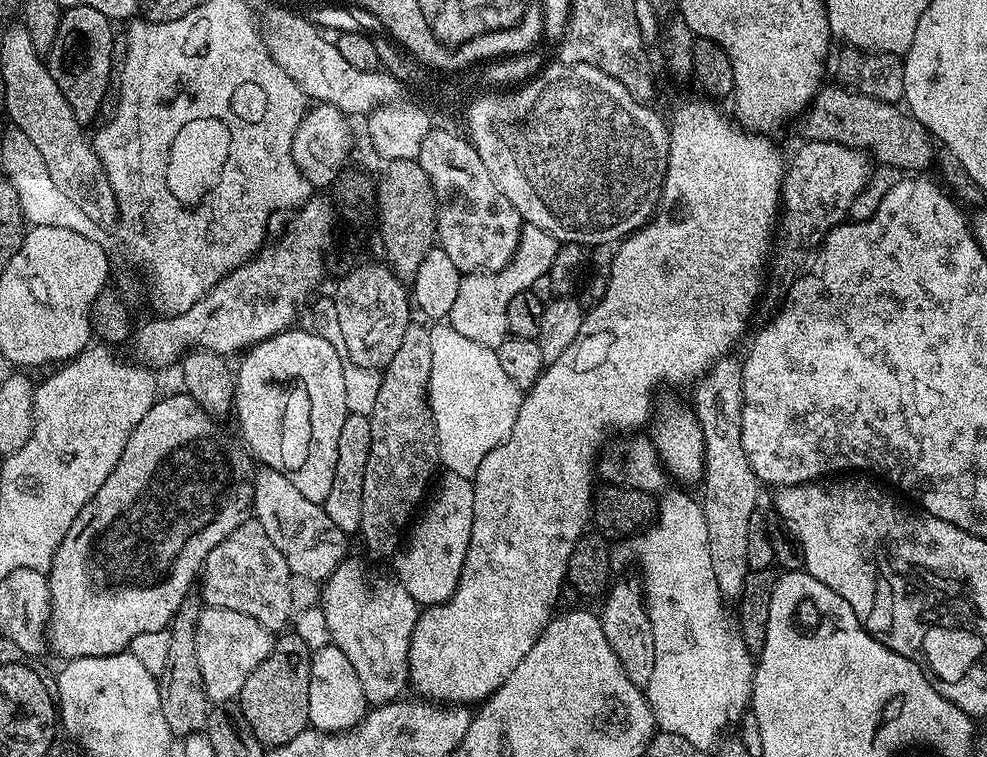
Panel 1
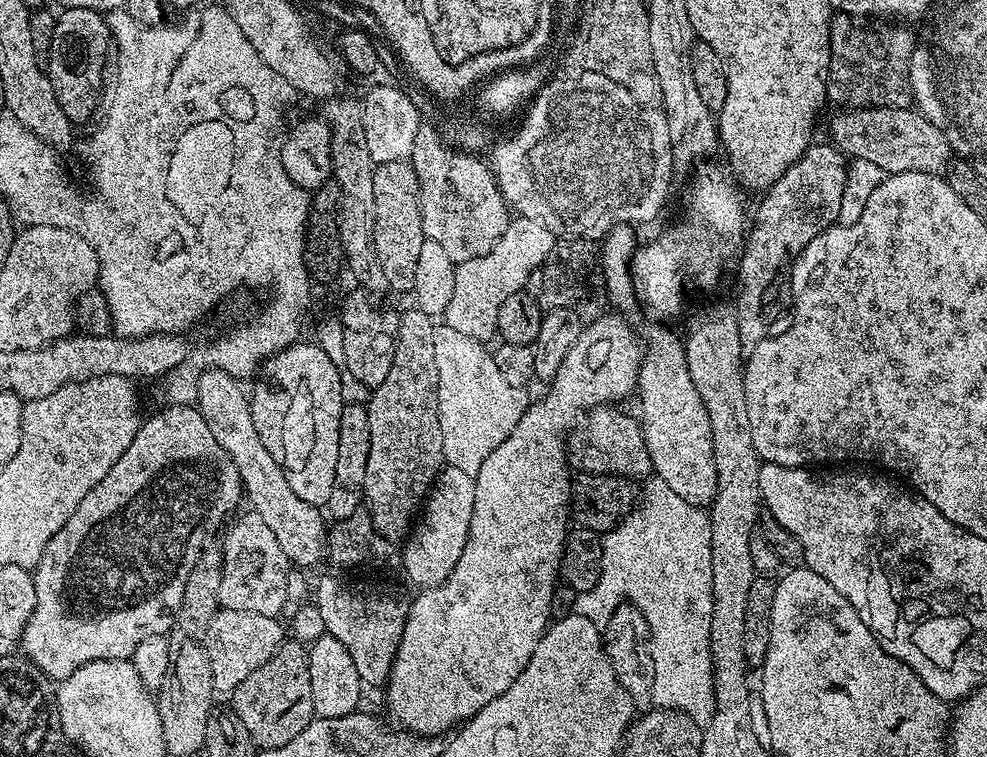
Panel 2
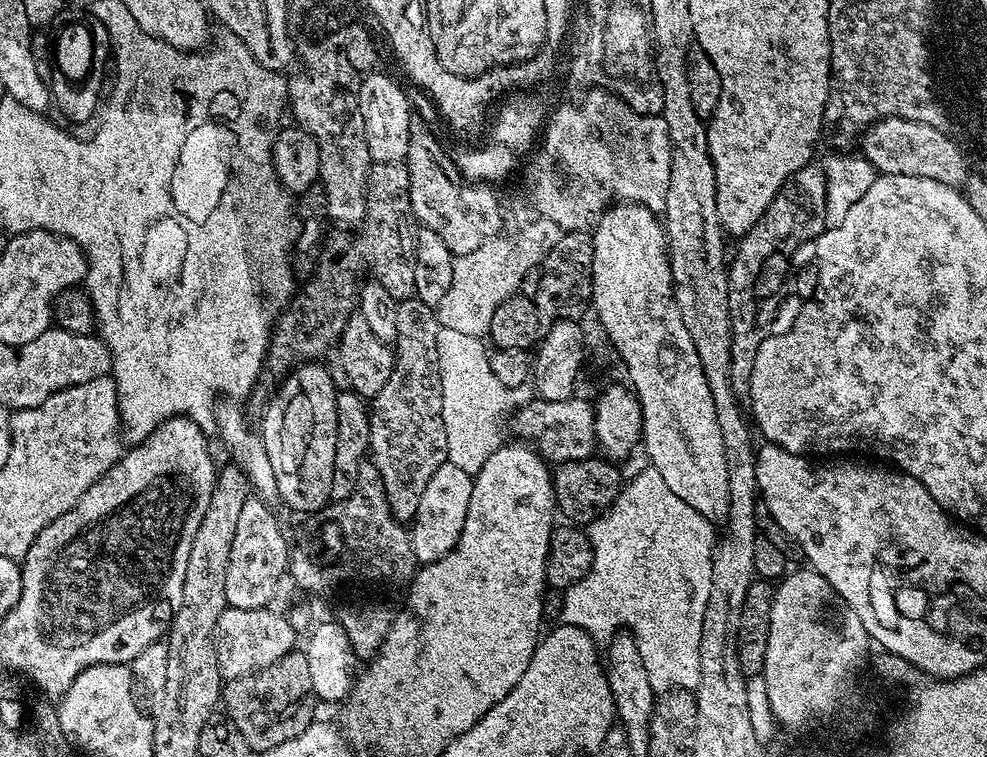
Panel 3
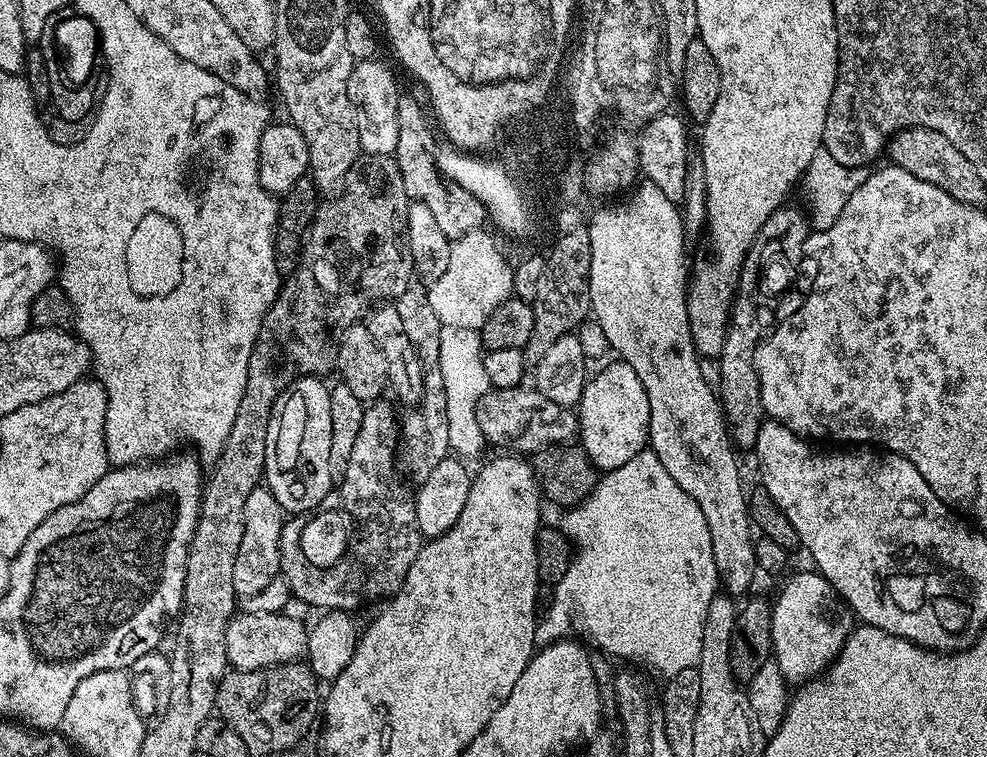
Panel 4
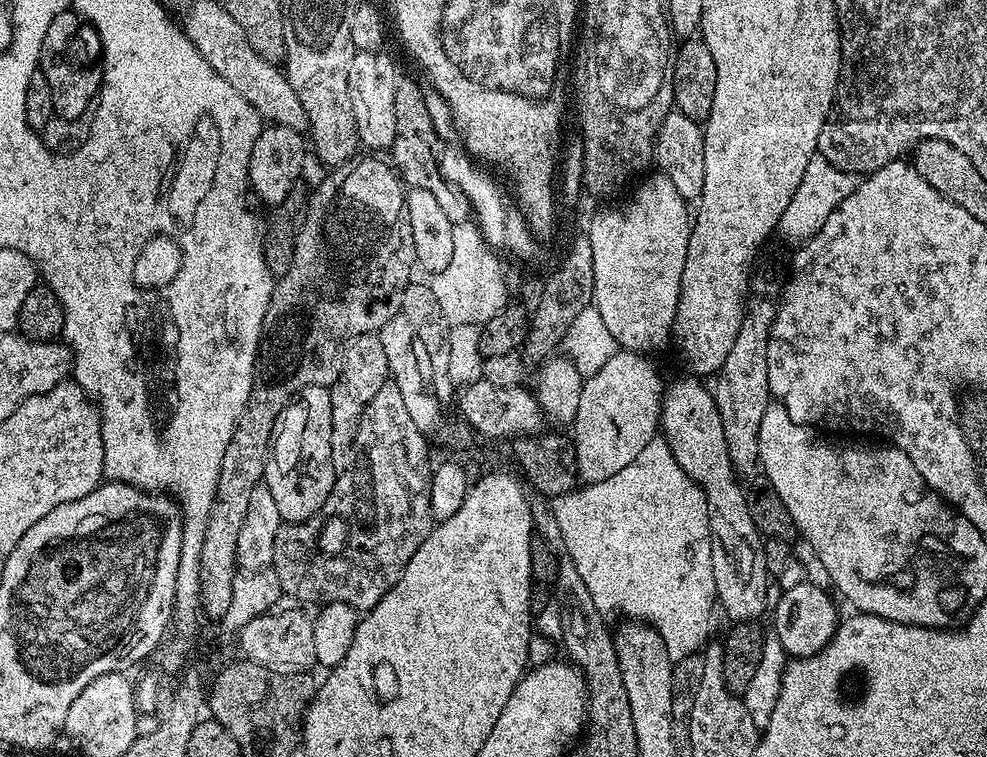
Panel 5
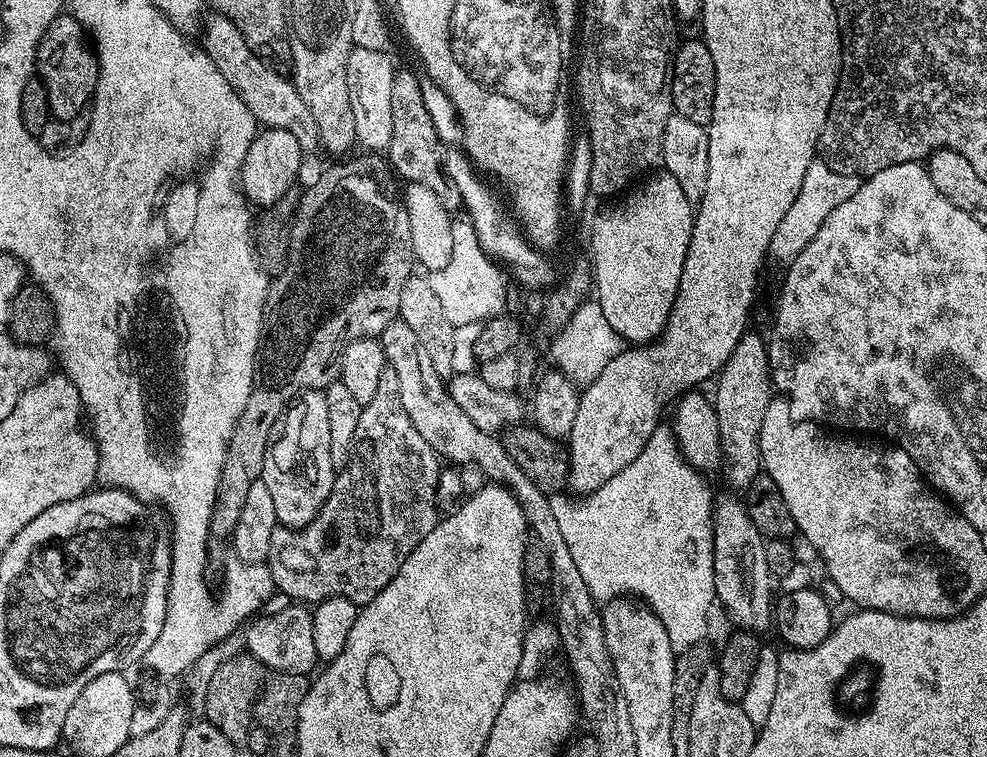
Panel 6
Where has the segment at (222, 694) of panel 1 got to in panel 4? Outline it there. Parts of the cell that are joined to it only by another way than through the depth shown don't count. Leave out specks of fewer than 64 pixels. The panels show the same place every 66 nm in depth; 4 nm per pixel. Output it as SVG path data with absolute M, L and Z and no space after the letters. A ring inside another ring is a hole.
M241 611L228 622L226 654L235 671L249 672L274 668L277 664L294 664L305 659L308 650L308 628L305 621L290 618L282 612Z

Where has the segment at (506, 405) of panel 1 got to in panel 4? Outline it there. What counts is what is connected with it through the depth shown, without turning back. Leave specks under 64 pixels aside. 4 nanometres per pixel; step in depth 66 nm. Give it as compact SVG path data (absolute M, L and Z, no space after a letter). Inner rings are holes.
M446 328L441 330L440 368L446 390L446 418L450 430L450 448L457 457L476 456L486 441L478 426L476 404L490 390L484 365L481 333L474 328Z

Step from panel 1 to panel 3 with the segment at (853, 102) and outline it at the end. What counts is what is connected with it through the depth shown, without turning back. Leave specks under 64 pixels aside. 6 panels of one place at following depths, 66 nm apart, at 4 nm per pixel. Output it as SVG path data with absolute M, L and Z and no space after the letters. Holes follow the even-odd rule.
M885 116L863 129L859 137L864 159L885 176L902 174L914 178L934 178L946 186L959 189L970 175L968 164L960 148L947 136L944 128L935 128L926 122L914 122L897 116Z

